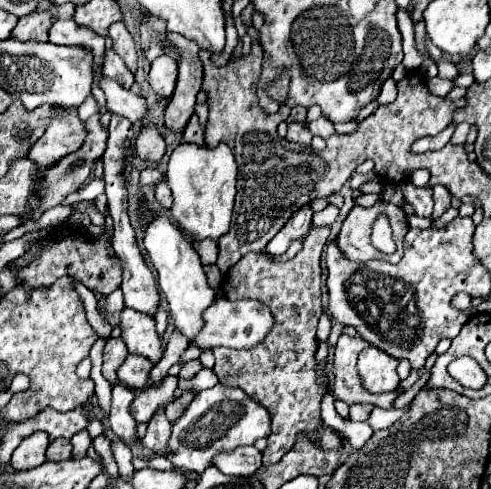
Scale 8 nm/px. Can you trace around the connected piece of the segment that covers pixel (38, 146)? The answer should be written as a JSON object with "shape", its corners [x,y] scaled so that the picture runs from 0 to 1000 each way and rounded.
{"shape":[[[132,223],[112,252],[92,268],[92,276],[59,305],[59,325],[79,342],[100,342],[116,333],[120,321],[157,309],[177,280],[173,252],[157,239],[153,223]]]}

